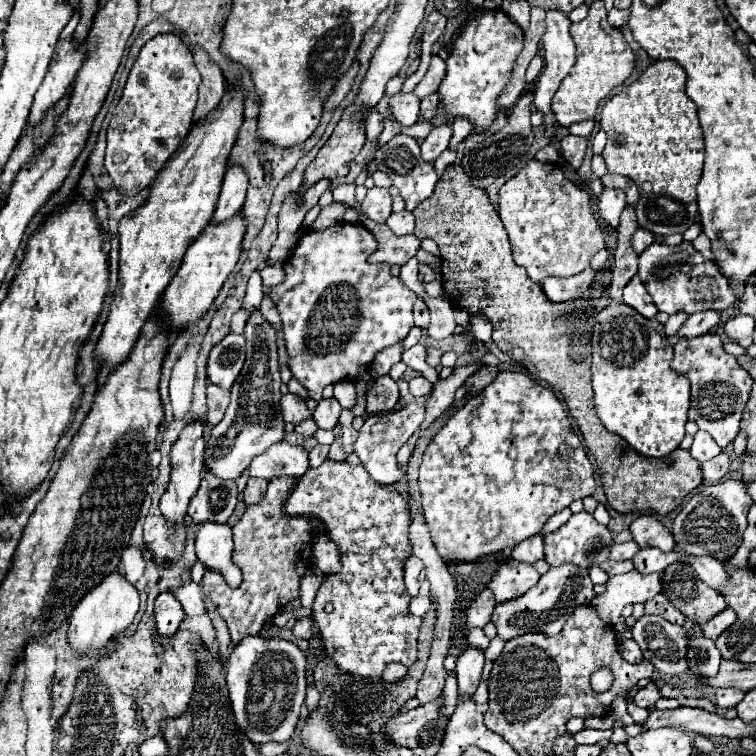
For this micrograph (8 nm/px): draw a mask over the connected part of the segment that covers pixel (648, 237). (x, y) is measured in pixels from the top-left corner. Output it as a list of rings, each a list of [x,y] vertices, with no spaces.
[[[639,228],[635,234],[633,234],[633,248],[637,254],[641,254],[647,246],[653,244],[653,234],[649,230],[643,230]]]

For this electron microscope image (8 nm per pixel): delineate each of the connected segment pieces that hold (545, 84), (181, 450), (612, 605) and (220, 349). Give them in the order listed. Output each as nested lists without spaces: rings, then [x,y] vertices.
[[[549,10],[547,12],[547,32],[543,36],[543,58],[545,58],[545,68],[541,70],[539,74],[539,80],[535,84],[535,90],[533,90],[533,104],[537,106],[537,110],[543,114],[543,128],[545,128],[545,138],[553,138],[555,136],[555,116],[553,116],[553,110],[551,110],[551,98],[555,96],[561,80],[569,74],[571,66],[575,64],[575,42],[569,34],[569,26],[571,26],[571,20],[559,12],[559,10]]]
[[[193,420],[191,424],[185,426],[185,430],[181,430],[177,442],[171,448],[171,482],[161,498],[161,512],[163,516],[177,524],[187,516],[187,506],[189,500],[195,496],[199,484],[201,484],[201,468],[203,468],[203,450],[205,450],[205,440],[203,440],[203,422],[201,420]]]
[[[631,570],[621,576],[613,576],[607,582],[607,590],[591,600],[591,606],[597,610],[599,618],[607,624],[617,624],[621,610],[627,604],[647,602],[661,592],[659,574],[641,574]]]
[[[227,334],[211,350],[207,364],[209,380],[229,390],[243,368],[243,360],[245,360],[245,338],[239,334]]]

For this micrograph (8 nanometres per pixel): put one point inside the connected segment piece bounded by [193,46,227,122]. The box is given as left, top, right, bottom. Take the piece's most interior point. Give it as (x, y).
(214, 85)

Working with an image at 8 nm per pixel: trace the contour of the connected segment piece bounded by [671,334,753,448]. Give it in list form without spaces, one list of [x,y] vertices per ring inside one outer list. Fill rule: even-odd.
[[[703,334],[691,340],[679,340],[675,344],[671,368],[687,376],[691,382],[689,420],[697,422],[701,430],[709,432],[721,448],[733,442],[739,432],[741,414],[749,400],[753,380],[749,372],[737,364],[737,358],[723,350],[723,340],[719,338],[719,334]]]

